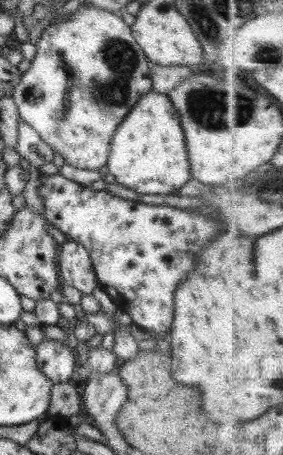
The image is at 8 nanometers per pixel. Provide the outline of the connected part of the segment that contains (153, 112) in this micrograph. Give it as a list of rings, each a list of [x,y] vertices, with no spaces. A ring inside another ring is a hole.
[[[151,90],[139,97],[130,113],[124,116],[124,120],[112,135],[105,163],[108,173],[114,175],[115,183],[132,189],[136,194],[176,195],[178,187],[182,187],[191,178],[180,119],[172,105],[166,95]]]

